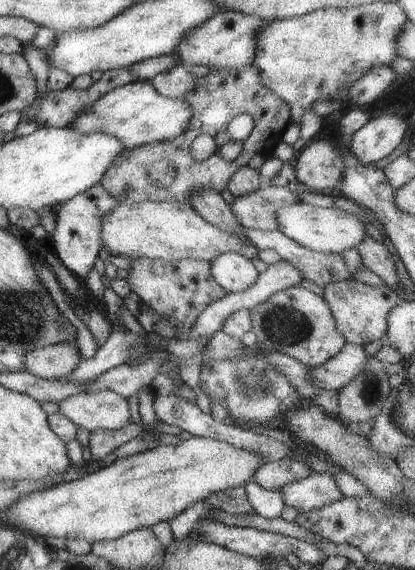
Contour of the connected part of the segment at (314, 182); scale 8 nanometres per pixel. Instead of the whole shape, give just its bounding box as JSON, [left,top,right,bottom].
[293,140,344,193]

